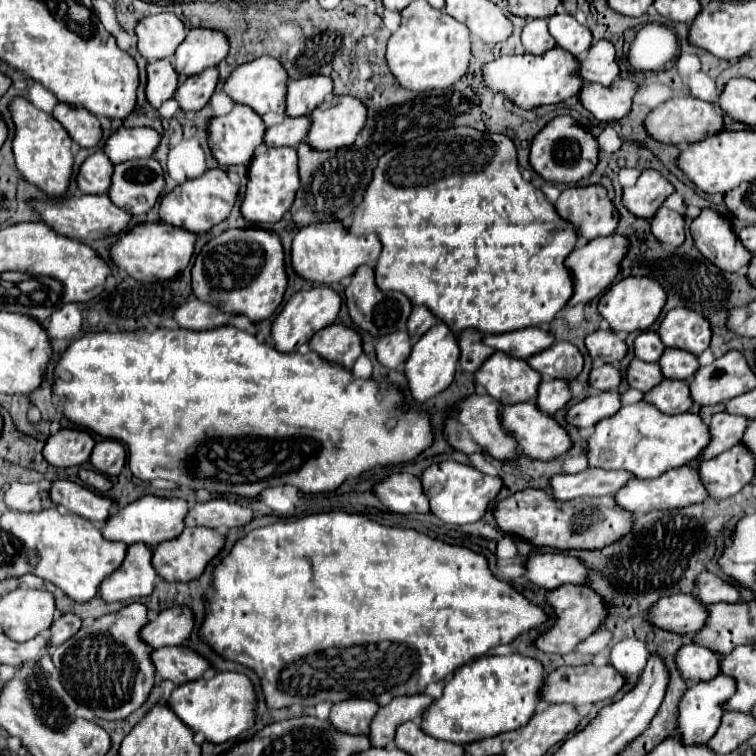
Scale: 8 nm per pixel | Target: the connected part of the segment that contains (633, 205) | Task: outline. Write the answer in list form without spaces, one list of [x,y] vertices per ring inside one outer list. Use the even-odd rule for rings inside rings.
[[[644,170],[632,188],[622,190],[622,202],[636,218],[650,220],[672,192],[674,186],[656,170]]]

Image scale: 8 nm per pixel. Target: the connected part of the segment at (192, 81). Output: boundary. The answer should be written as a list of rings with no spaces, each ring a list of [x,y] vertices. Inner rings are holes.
[[[210,68],[210,70],[204,70],[202,74],[196,74],[194,78],[186,78],[174,98],[178,100],[180,108],[186,112],[186,110],[200,110],[208,104],[214,88],[218,84],[218,70],[216,68]]]

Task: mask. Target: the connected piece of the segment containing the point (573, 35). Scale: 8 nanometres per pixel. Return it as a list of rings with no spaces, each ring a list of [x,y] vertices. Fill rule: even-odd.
[[[558,12],[548,20],[548,28],[556,44],[570,52],[574,58],[580,58],[592,44],[592,34],[586,26],[578,24],[574,16],[566,12]]]

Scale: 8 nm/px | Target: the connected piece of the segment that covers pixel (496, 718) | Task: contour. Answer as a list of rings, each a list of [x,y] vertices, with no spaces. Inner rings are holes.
[[[520,654],[480,656],[458,668],[454,676],[446,680],[442,696],[424,710],[420,728],[438,740],[454,744],[466,744],[474,742],[474,738],[490,738],[506,730],[516,730],[530,720],[530,714],[534,714],[542,676],[542,664]]]

